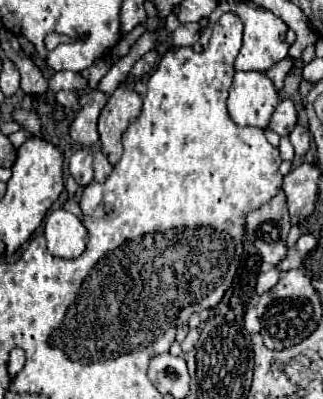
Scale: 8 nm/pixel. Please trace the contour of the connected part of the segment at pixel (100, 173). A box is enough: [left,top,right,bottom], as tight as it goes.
[93,151,113,183]

